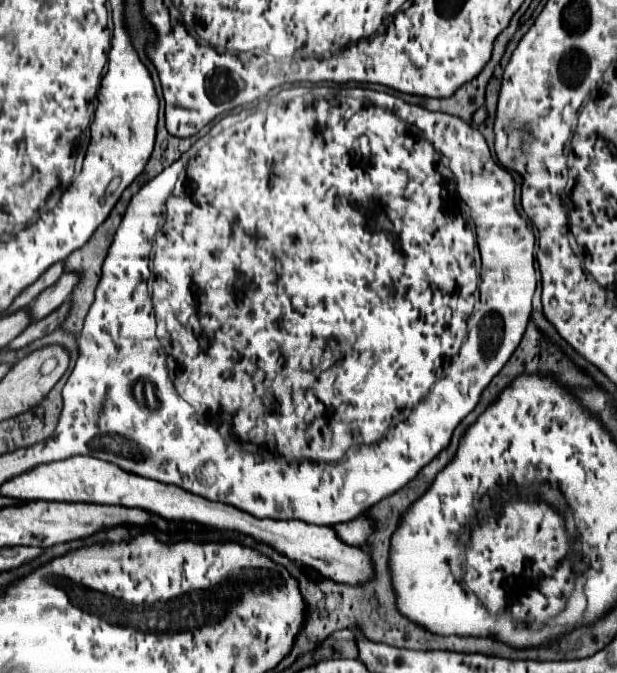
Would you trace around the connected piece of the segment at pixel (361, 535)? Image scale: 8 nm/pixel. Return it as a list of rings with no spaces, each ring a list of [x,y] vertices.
[[[360,516],[352,522],[344,522],[344,524],[334,526],[334,530],[338,532],[338,538],[342,538],[342,542],[346,542],[350,546],[362,546],[372,532],[372,522],[366,520],[364,516]]]

